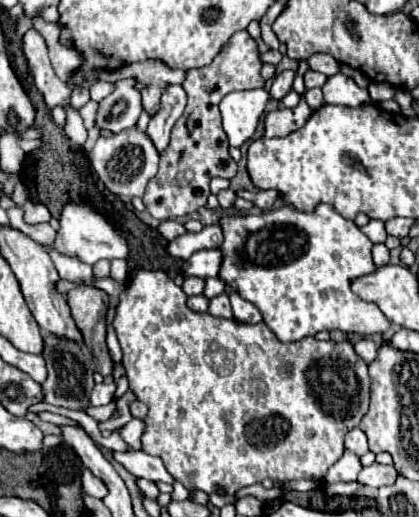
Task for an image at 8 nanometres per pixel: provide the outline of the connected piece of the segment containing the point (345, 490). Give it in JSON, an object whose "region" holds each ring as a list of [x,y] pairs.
{"region":[[[340,482],[325,487],[325,493],[328,497],[332,496],[352,496],[357,489],[364,487],[359,482]]]}

